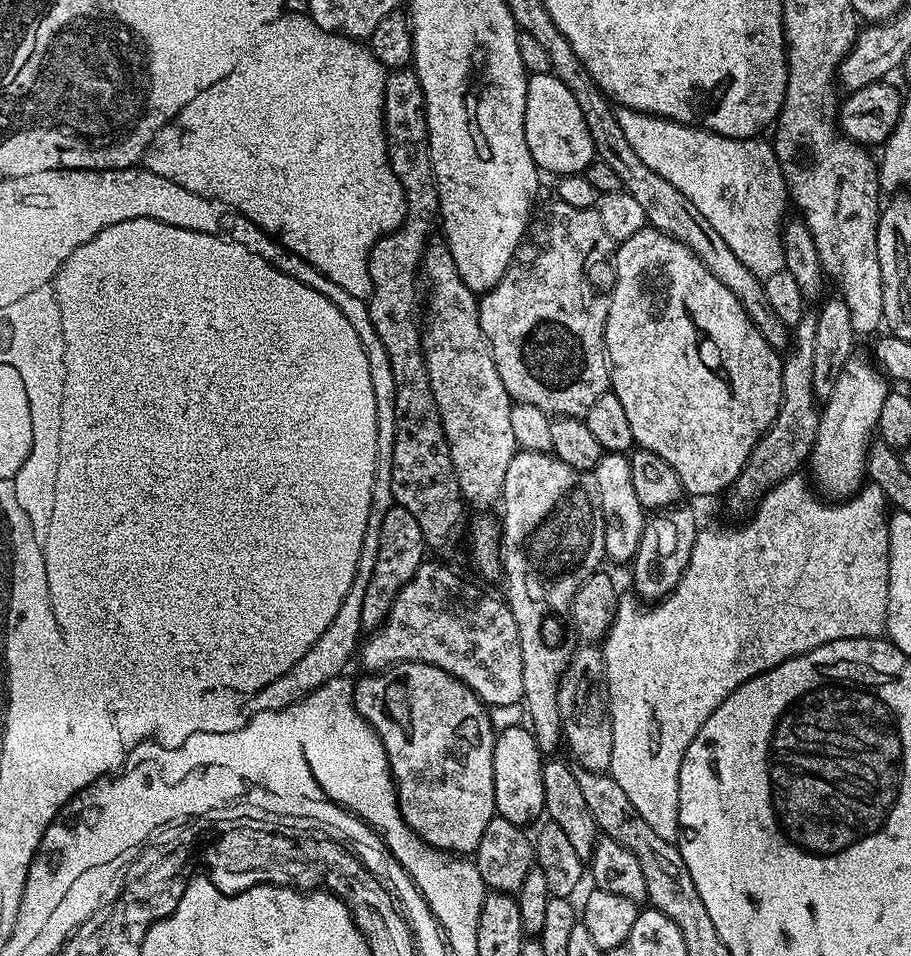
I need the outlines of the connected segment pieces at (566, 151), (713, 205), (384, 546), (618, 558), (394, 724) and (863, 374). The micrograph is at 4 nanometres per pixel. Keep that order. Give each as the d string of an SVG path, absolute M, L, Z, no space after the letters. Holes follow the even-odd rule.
M546 71L528 77L524 138L537 169L557 172L557 177L563 178L589 169L594 163L596 146L574 94L559 75L552 75Z
M620 110L615 115L618 129L634 154L676 188L696 216L730 246L749 270L761 278L785 271L780 211L784 200L786 204L786 185L769 141L727 140L702 128L649 118L631 110Z
M399 506L386 510L386 518L382 518L378 561L375 562L374 573L370 576L366 597L363 598L360 619L363 629L374 630L388 618L398 593L412 580L413 575L423 563L424 544L426 545L426 537L422 526L418 518L410 514L410 510Z
M622 452L603 453L592 475L596 478L598 520L602 525L604 537L603 555L607 559L609 556L616 564L627 565L636 555L646 519L646 509L638 502L638 494L634 494L632 461ZM598 495L600 495L600 500Z
M401 660L375 674L368 674L365 680L356 680L354 684L354 699L356 708L367 720L377 734L380 735L382 746L388 755L388 766L392 770L392 779L396 781L396 790L400 807L404 814L404 821L409 828L433 848L440 849L445 854L472 854L482 842L482 834L486 834L486 826L492 817L497 815L496 799L494 798L494 770L492 769L492 745L494 743L494 729L489 716L489 709L476 693L472 692L462 681L451 676L446 670L438 666L423 664L417 660Z
M856 368L852 376L845 380L837 379L826 397L828 405L823 405L820 413L814 455L811 457L816 484L825 492L825 497L847 498L856 495L862 487L868 470L868 445L874 429L880 423L884 397L890 391L889 381L879 371L876 372Z

